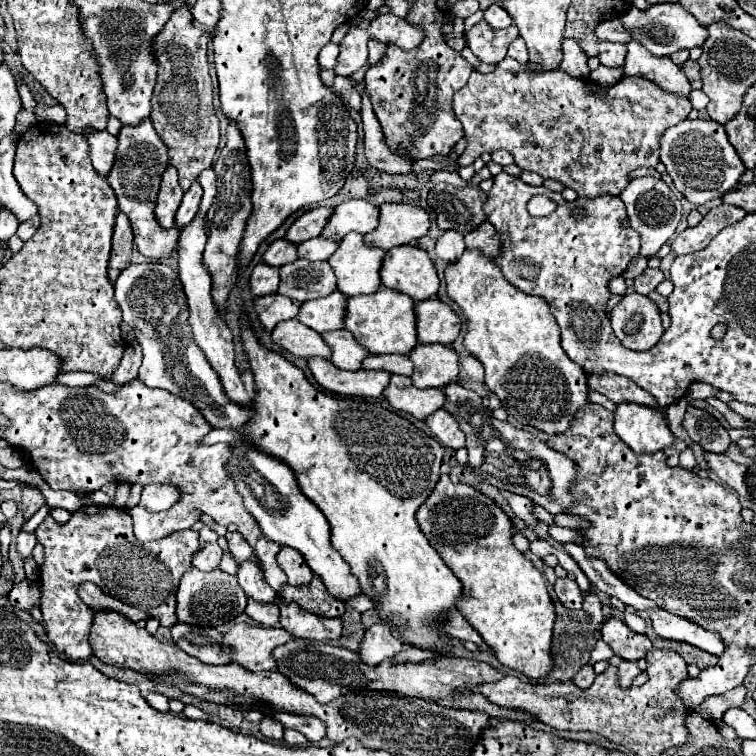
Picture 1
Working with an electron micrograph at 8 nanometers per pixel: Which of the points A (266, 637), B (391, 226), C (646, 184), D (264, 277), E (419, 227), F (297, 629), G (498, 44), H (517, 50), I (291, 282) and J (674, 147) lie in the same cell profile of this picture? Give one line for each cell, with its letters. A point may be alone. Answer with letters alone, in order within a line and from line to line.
A
B E
C
D
F
G
H
I
J

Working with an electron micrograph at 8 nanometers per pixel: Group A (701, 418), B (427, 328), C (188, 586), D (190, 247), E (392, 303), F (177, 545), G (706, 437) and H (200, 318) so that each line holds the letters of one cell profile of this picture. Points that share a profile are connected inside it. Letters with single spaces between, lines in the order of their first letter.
A G
B
C
D H
E
F

